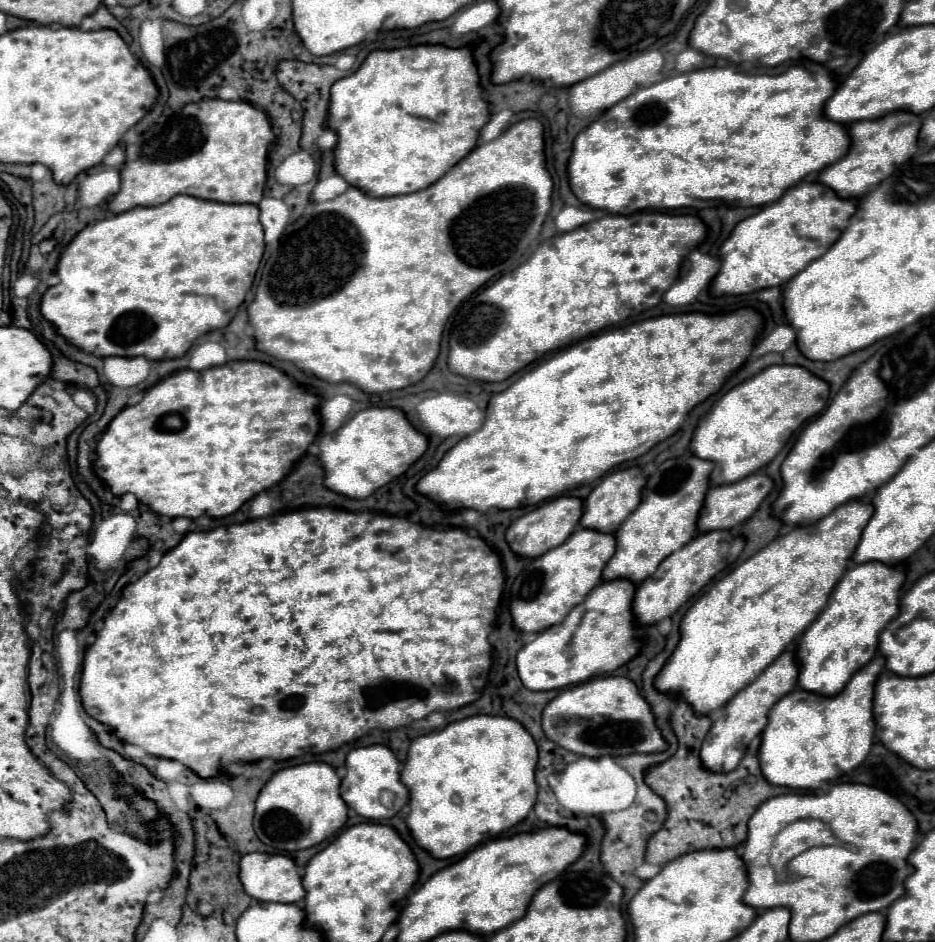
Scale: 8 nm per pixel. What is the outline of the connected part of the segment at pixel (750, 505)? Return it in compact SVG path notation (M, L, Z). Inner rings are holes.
M754 473L750 477L744 477L742 481L736 481L734 485L712 485L706 493L704 507L700 513L698 527L700 531L714 531L714 529L734 529L736 525L744 523L754 515L754 511L760 507L760 503L770 495L774 489L774 479L766 473Z

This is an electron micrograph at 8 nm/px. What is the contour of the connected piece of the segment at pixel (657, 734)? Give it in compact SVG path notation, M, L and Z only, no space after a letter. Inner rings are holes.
M596 677L564 689L542 713L542 729L550 741L582 757L622 757L632 753L660 753L668 749L648 701L626 677Z

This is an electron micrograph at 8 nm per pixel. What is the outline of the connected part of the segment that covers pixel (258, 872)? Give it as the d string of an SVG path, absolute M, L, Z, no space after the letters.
M248 853L248 855L244 855L240 861L240 881L244 885L244 891L256 901L298 903L306 895L298 867L294 865L294 861L288 855L270 855L270 853Z

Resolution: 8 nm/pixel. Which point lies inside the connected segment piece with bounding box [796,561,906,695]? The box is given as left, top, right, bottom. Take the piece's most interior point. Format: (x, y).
(844, 638)

